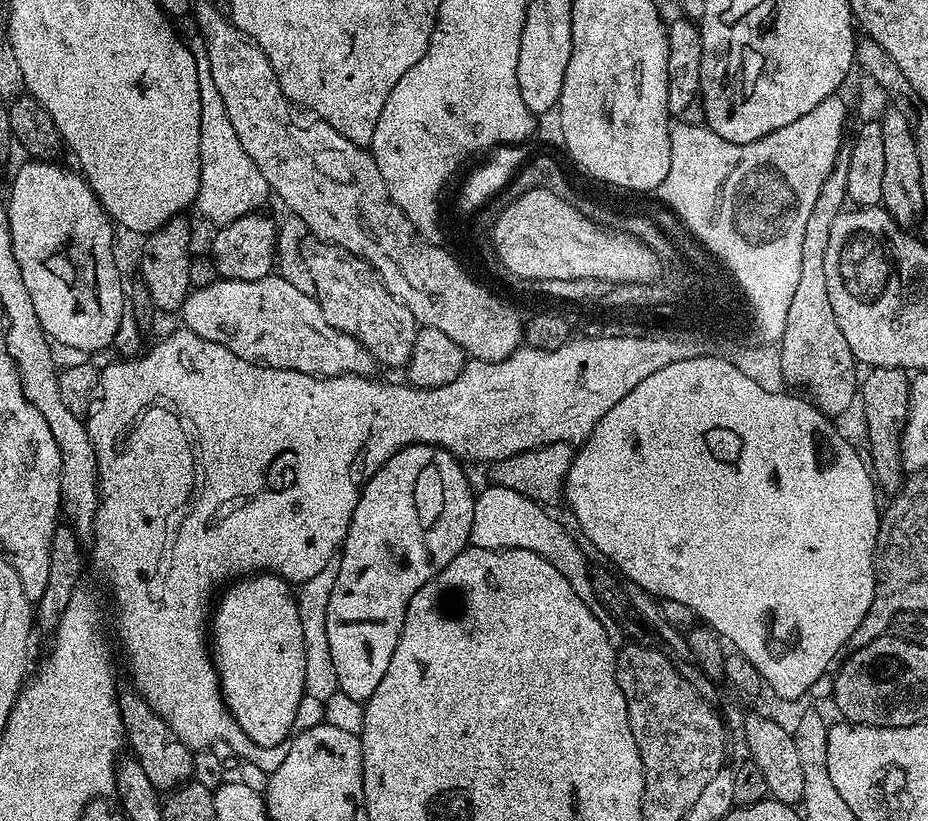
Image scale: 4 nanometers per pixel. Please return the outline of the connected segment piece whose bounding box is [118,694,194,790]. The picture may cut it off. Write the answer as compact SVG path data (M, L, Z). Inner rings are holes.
M131 694L132 696L121 695L118 703L120 705L120 717L124 723L124 731L126 733L126 744L130 749L131 755L142 766L142 770L146 770L146 778L150 778L150 782L154 782L154 786L161 790L171 790L179 788L192 775L192 757L193 749L187 748L186 745L176 737L174 730L170 730L170 726L153 710L150 705L145 702L144 697L139 694Z

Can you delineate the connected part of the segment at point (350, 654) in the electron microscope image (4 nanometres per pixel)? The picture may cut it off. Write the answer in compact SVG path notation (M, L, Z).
M407 444L405 448L399 448L397 452L380 467L369 480L364 482L360 489L358 506L354 506L354 514L350 518L348 533L342 545L342 551L338 559L338 579L334 582L334 591L330 593L330 602L326 606L326 638L330 642L330 658L334 658L334 671L338 674L339 692L347 694L350 698L367 702L378 690L378 682L382 682L386 669L390 666L390 658L394 658L394 646L398 646L398 638L402 634L404 615L410 606L410 598L430 582L452 561L460 552L469 547L468 535L470 534L470 522L474 522L474 488L468 485L468 476L464 473L465 465L457 457L454 457L444 448L438 448L435 444Z

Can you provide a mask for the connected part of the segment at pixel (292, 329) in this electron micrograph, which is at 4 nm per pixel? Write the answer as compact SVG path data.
M269 274L256 280L225 280L218 278L210 286L189 291L180 311L181 323L192 333L210 342L226 346L244 361L267 368L293 369L311 376L357 375L371 377L378 365L374 357L359 342L344 331L330 326L315 297L295 289L279 274Z

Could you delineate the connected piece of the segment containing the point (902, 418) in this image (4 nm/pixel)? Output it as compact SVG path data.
M874 368L867 373L869 376L863 377L862 383L858 388L858 408L864 411L864 428L868 431L868 448L872 451L870 456L870 471L874 477L874 483L881 493L895 494L904 487L906 473L904 463L900 457L900 443L904 427L908 421L908 407L910 406L910 380L901 369L898 368Z

